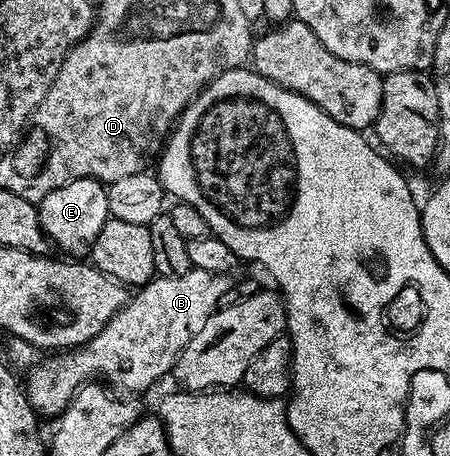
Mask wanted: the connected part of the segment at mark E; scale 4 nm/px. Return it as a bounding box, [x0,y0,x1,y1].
[37,177,109,259]

